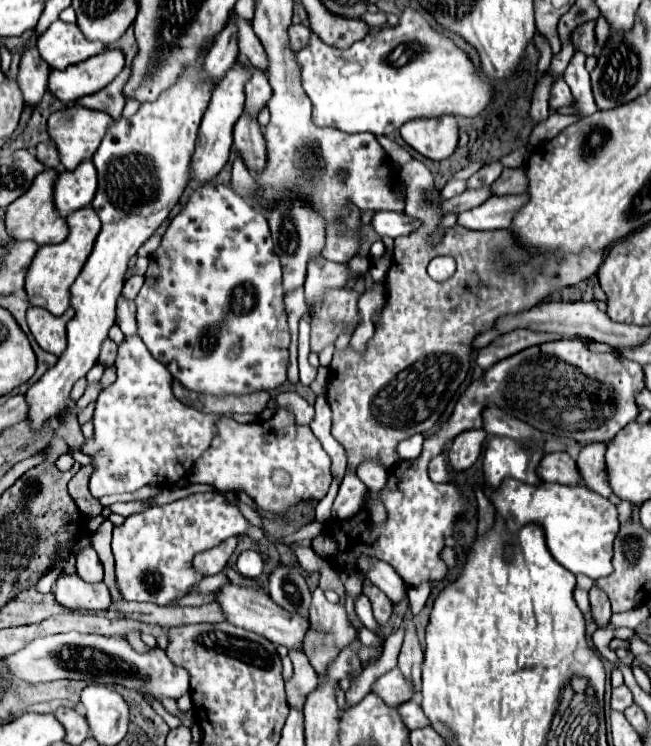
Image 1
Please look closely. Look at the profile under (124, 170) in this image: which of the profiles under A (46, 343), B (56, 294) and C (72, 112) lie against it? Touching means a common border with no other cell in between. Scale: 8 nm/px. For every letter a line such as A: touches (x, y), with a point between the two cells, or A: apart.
A: touches (66, 330)
B: touches (88, 256)
C: touches (102, 139)

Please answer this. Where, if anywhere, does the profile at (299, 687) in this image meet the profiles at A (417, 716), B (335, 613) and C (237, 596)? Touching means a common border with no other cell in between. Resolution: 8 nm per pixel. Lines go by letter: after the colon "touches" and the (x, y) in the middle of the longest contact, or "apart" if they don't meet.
A: apart
B: touches (312, 665)
C: touches (296, 650)

